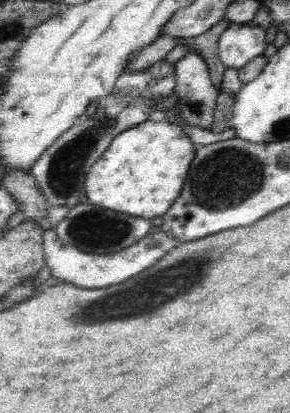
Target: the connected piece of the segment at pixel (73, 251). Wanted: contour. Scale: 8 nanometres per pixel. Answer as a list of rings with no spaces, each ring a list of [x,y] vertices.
[[[46,229],[43,232],[43,251],[45,254],[45,266],[50,270],[50,276],[58,283],[68,283],[83,289],[99,289],[120,284],[142,270],[156,264],[164,254],[173,251],[180,246],[181,242],[166,232],[150,232],[150,236],[141,238],[138,244],[114,254],[88,254],[77,248],[63,245],[57,237],[55,229]]]

